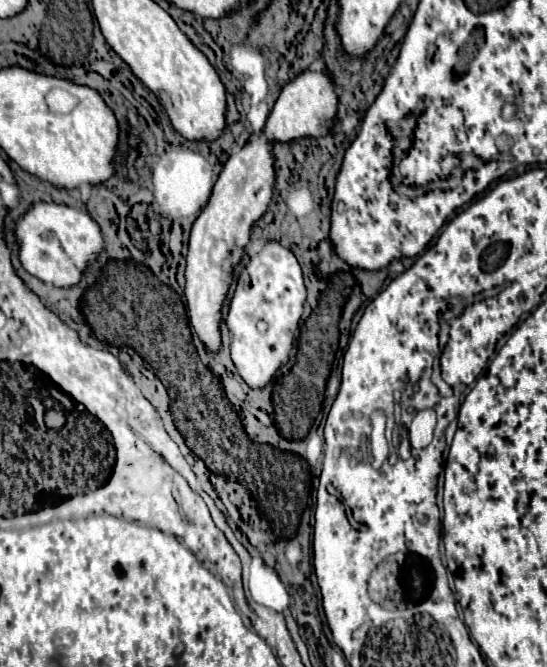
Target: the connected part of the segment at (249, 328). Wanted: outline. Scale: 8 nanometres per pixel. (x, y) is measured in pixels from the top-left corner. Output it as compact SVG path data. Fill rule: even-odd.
M266 241L262 251L252 255L250 263L240 273L226 317L226 325L232 333L232 361L248 387L264 389L274 379L276 371L288 363L304 303L306 287L296 257L280 243Z

